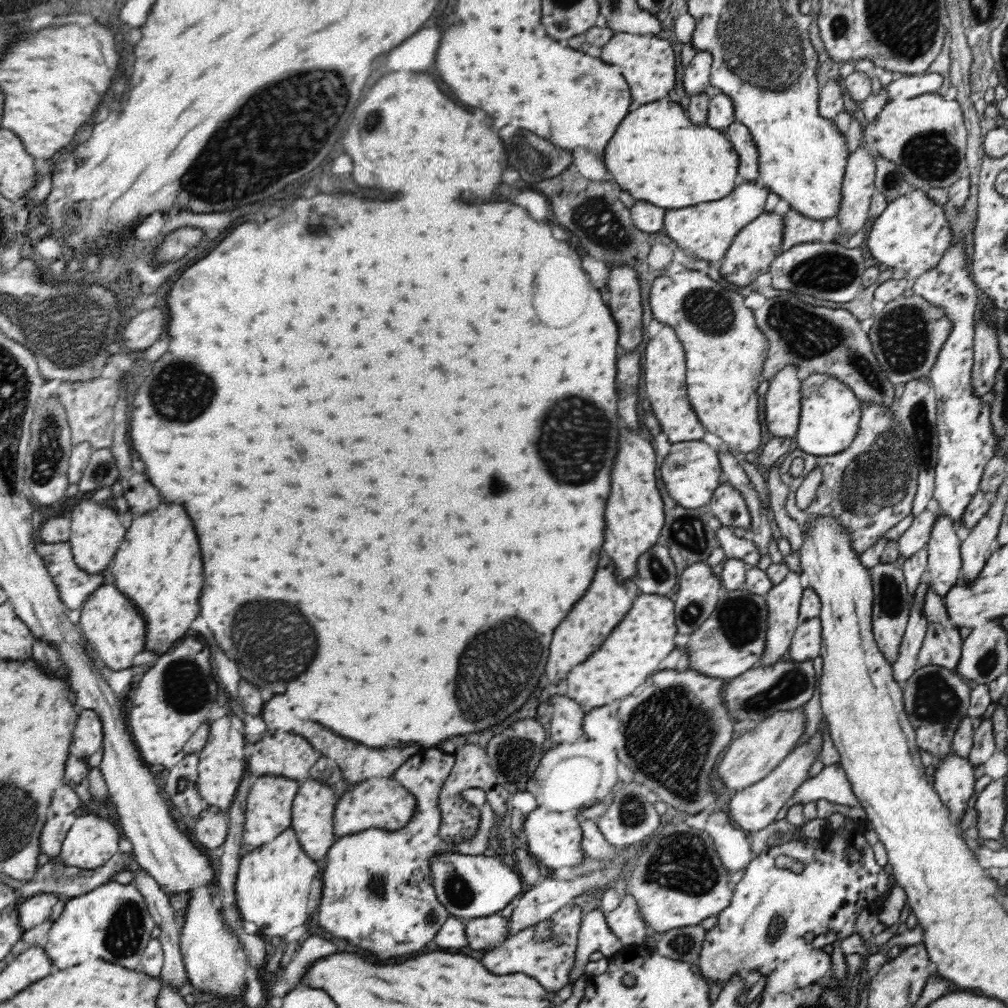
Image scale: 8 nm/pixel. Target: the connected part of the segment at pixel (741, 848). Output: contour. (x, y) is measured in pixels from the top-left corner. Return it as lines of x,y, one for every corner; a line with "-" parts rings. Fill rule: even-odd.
710,813
704,829
709,835
728,873
746,870
752,862
751,839
746,831
732,823
728,813

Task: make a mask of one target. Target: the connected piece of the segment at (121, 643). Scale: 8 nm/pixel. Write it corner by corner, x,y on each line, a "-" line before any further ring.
114,582
100,585
81,606
81,616
76,624
89,648
98,653
98,660
112,670
131,668
136,654
144,650
146,644
146,619
136,609

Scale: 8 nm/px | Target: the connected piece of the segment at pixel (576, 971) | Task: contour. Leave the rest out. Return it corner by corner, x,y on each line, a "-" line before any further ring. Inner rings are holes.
591,905
583,915
581,927
578,932
578,948
576,948
576,962
570,972
570,984
573,984
582,974
589,962
588,956
592,952
602,952
605,958
618,952
623,944
608,927
605,912

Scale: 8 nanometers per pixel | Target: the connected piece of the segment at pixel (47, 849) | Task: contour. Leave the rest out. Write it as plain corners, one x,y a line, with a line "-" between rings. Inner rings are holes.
78,812
49,815
49,819
44,824
42,832
40,832
42,853
46,853
50,859
59,856
61,844
78,815

